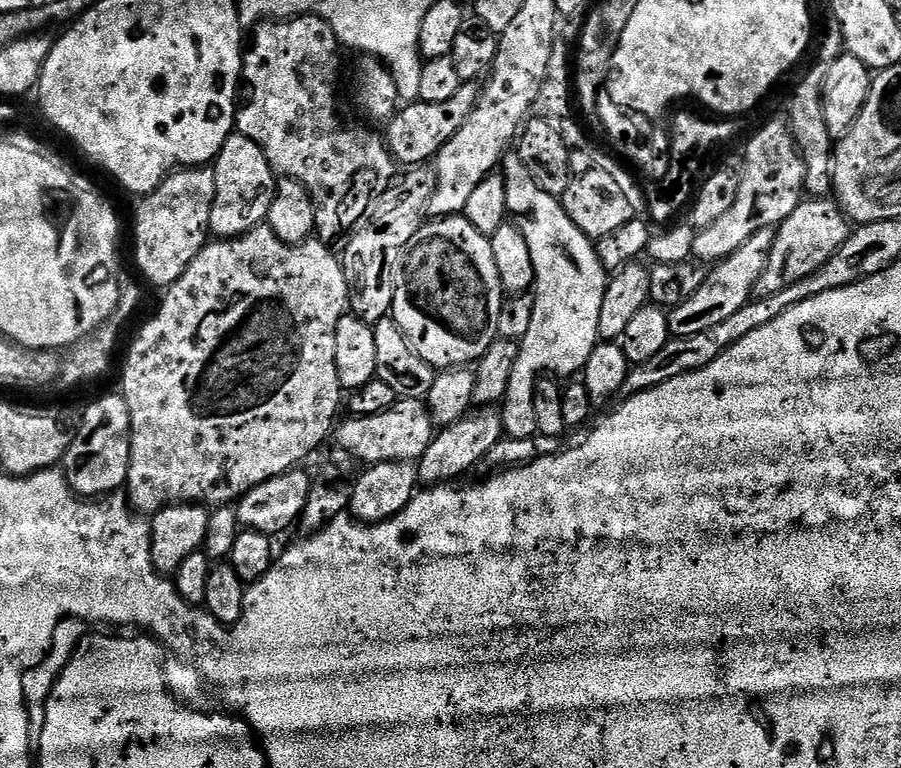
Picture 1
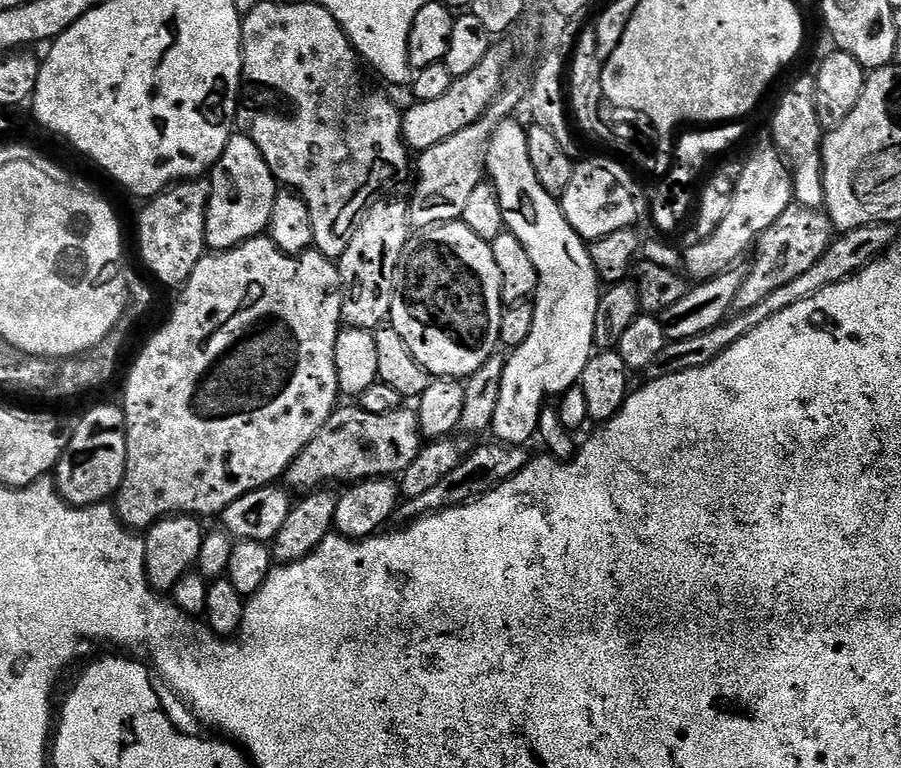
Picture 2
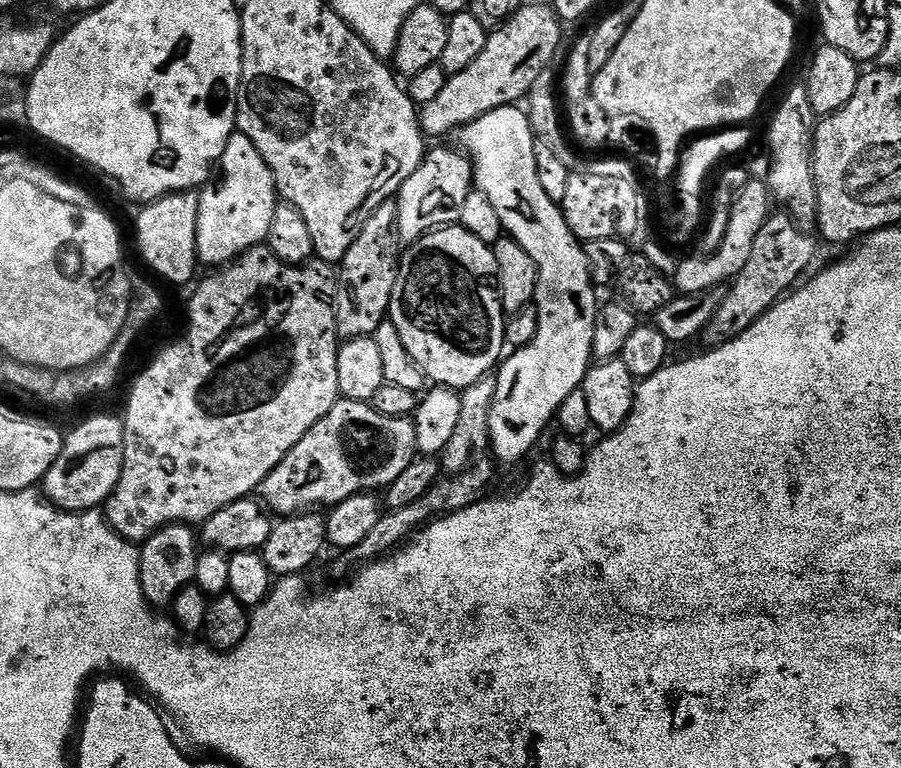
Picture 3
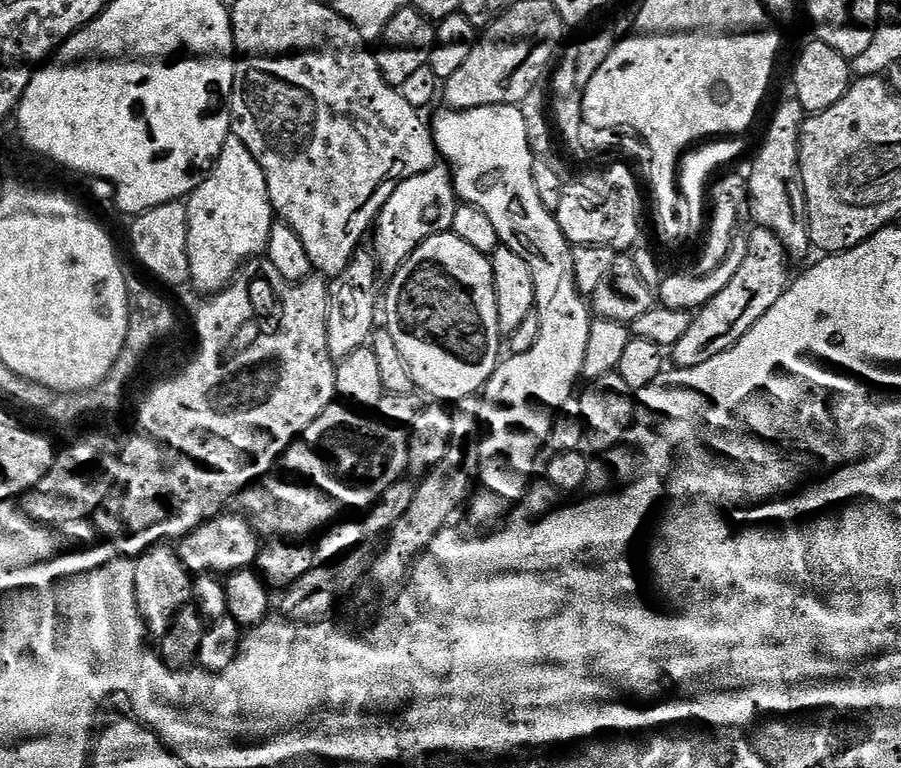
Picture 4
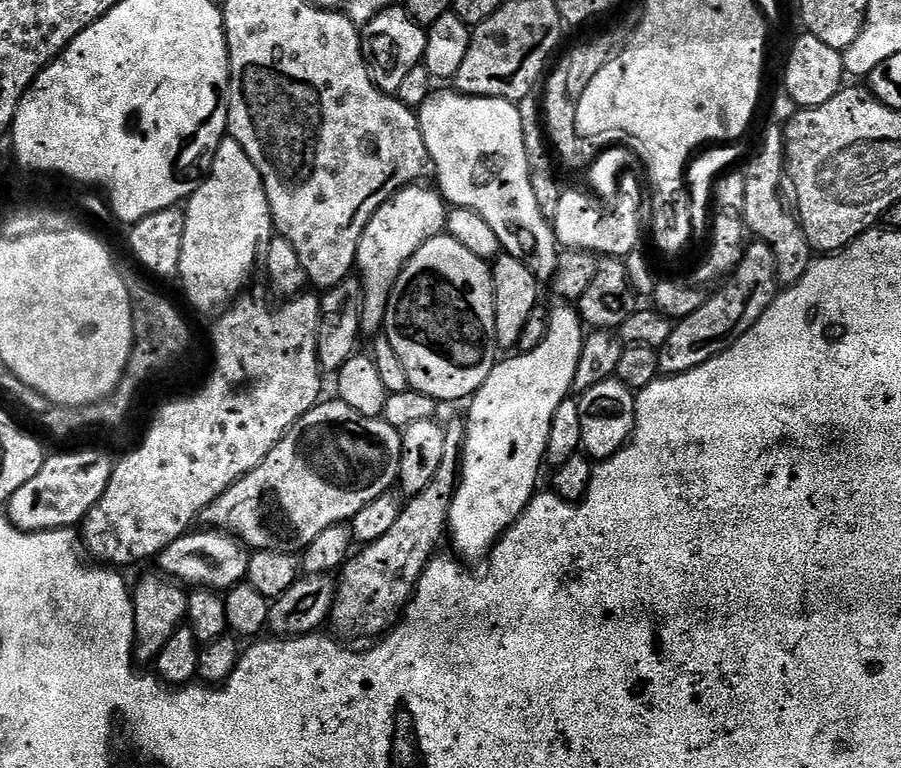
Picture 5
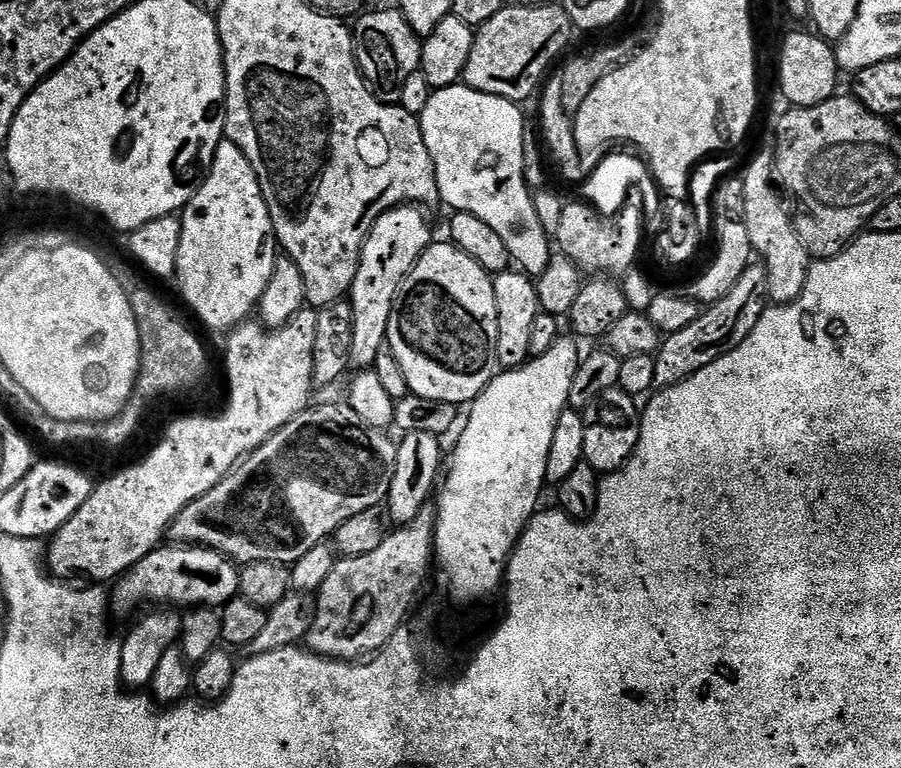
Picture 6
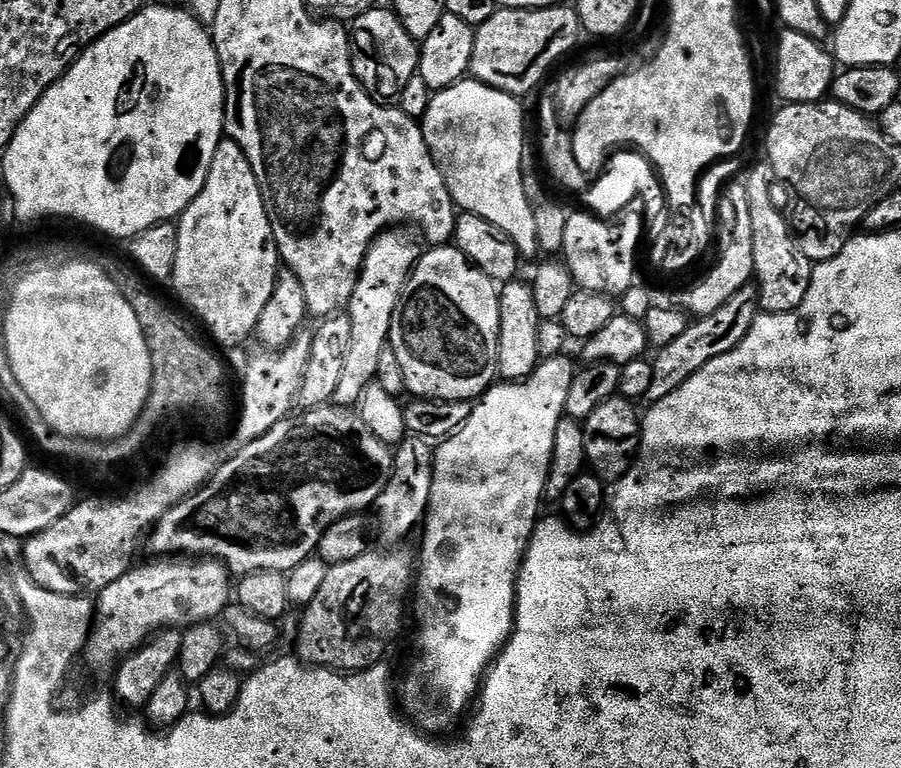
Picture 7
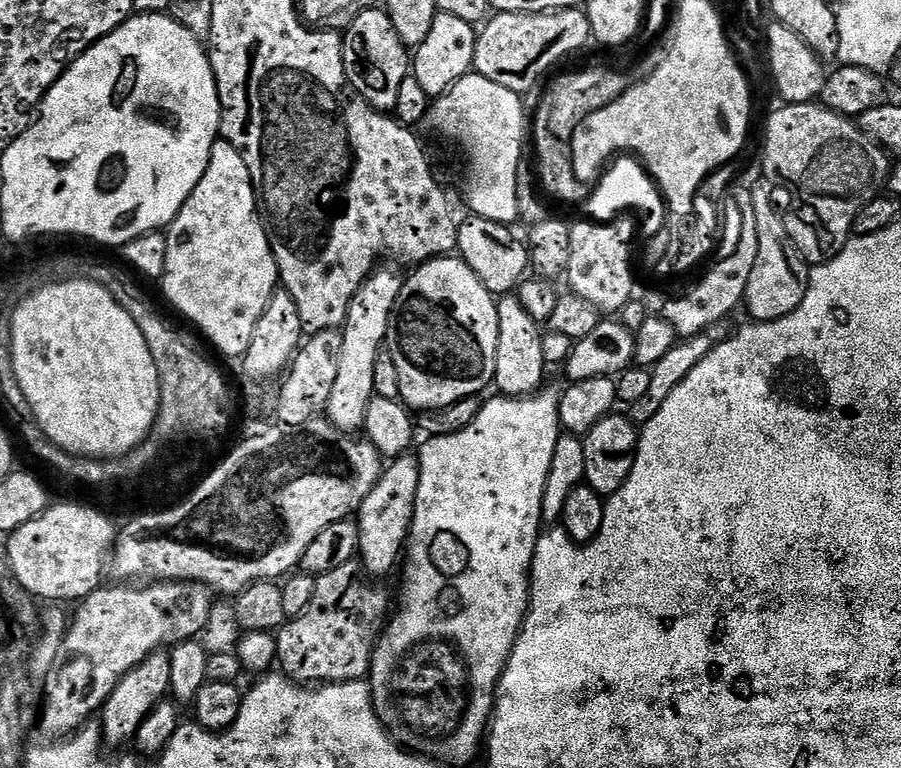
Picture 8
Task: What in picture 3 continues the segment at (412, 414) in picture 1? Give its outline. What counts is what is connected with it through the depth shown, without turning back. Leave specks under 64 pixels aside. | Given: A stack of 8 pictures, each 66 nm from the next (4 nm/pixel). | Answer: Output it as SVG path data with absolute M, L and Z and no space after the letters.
M341 398L260 483L258 496L277 517L291 518L320 506L316 504L335 506L360 493L376 494L379 488L386 490L417 456L416 426L411 419L386 418L375 412L371 403Z

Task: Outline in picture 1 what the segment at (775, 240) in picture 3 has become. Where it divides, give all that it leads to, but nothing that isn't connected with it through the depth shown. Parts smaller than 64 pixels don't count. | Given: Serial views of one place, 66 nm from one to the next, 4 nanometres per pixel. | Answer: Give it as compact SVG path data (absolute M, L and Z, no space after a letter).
M804 198L800 205L776 228L776 241L770 250L768 267L774 273L781 272L787 283L793 284L818 269L824 268L830 258L846 242L850 221L844 209L832 198Z

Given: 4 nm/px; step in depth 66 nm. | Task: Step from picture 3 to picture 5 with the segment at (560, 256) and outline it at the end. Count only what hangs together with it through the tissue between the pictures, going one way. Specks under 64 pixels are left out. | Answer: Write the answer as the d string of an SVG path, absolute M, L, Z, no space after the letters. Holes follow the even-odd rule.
M436 90L419 108L418 115L428 159L434 172L436 168L440 195L452 208L469 208L482 214L498 234L500 247L507 255L530 266L541 281L551 281L561 249L550 221L538 210L534 199L519 107L511 100ZM572 306L551 309L548 312L548 336L534 350L512 354L509 360L501 359L496 368L482 382L482 386L471 397L468 408L468 433L464 436L464 469L458 472L456 495L447 531L456 547L455 555L468 560L483 561L496 547L500 538L515 524L532 497L537 495L536 483L540 480L540 467L545 467L548 455L550 426L554 414L562 402L569 399L574 382L574 370L578 370L578 358L586 335L586 325L579 311Z

